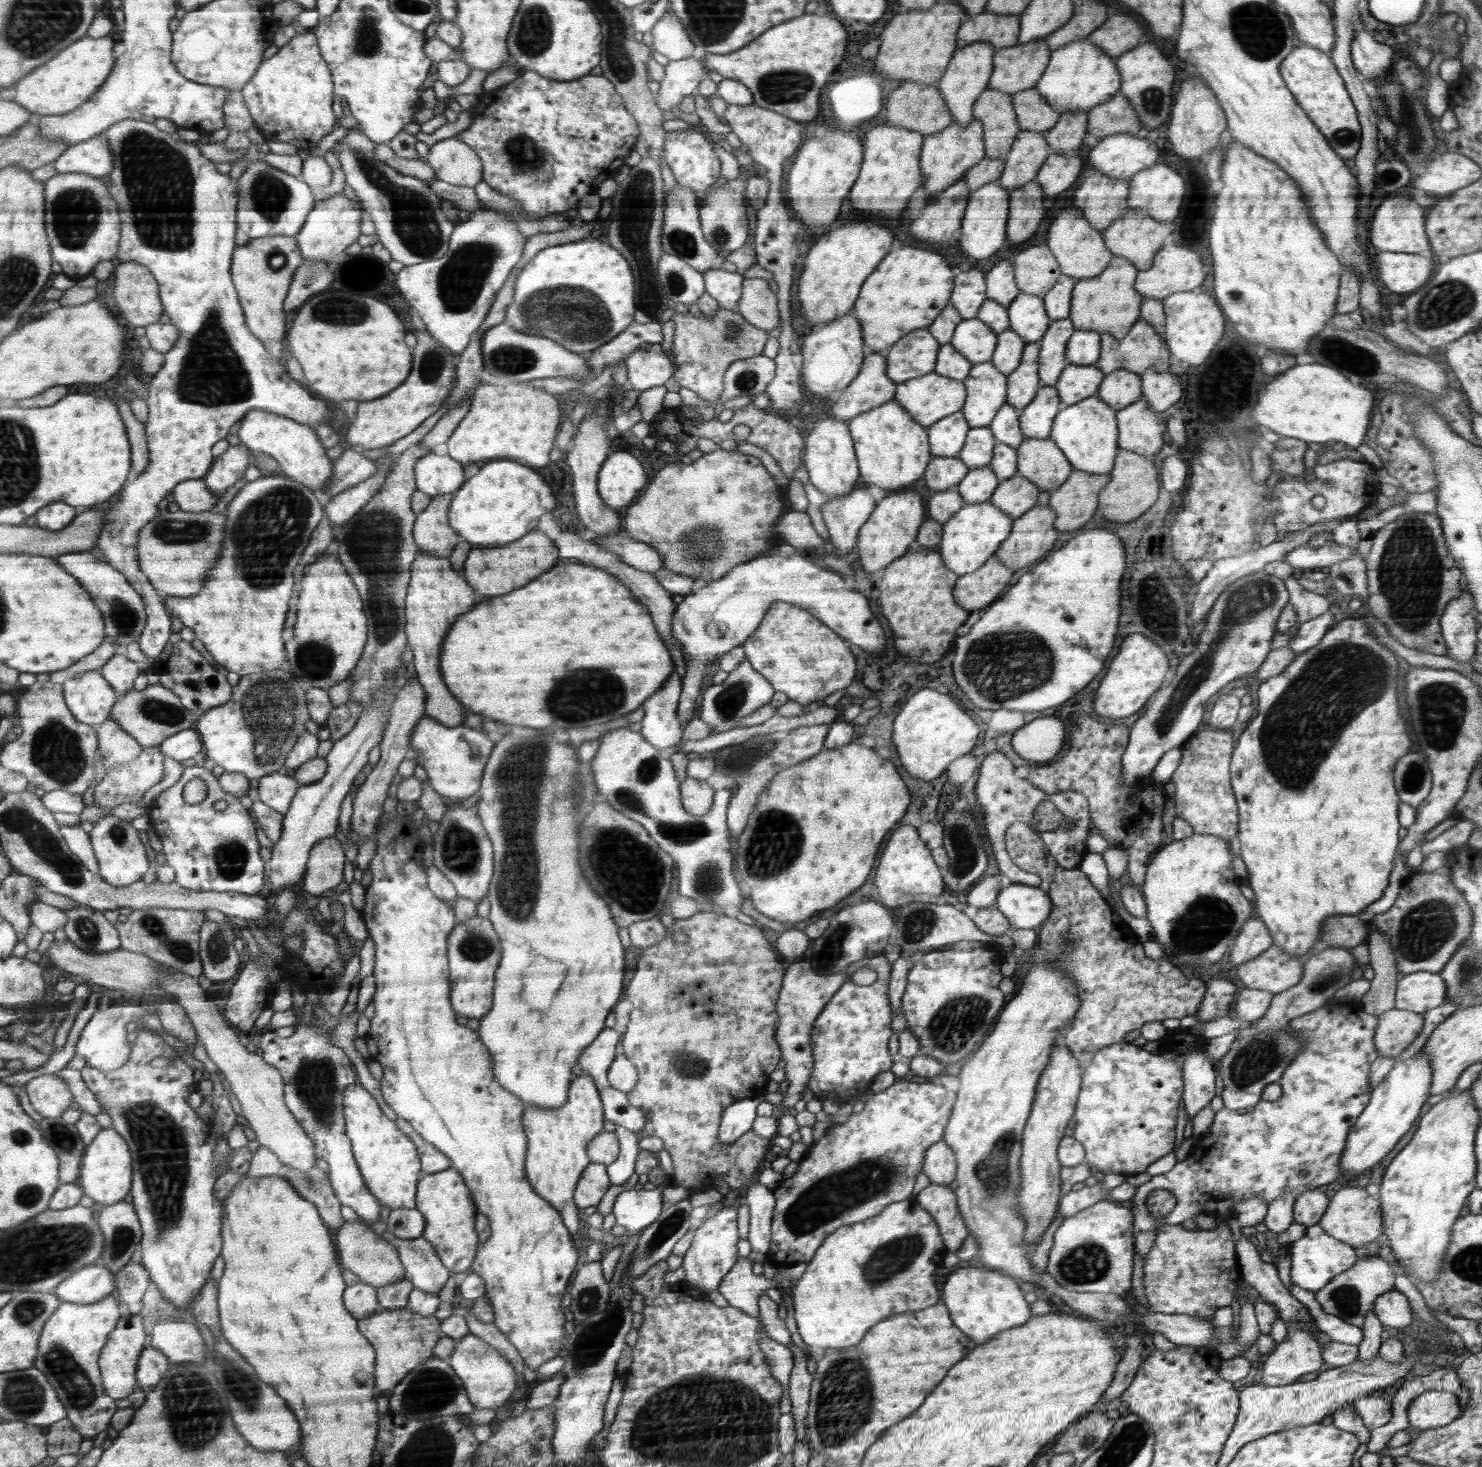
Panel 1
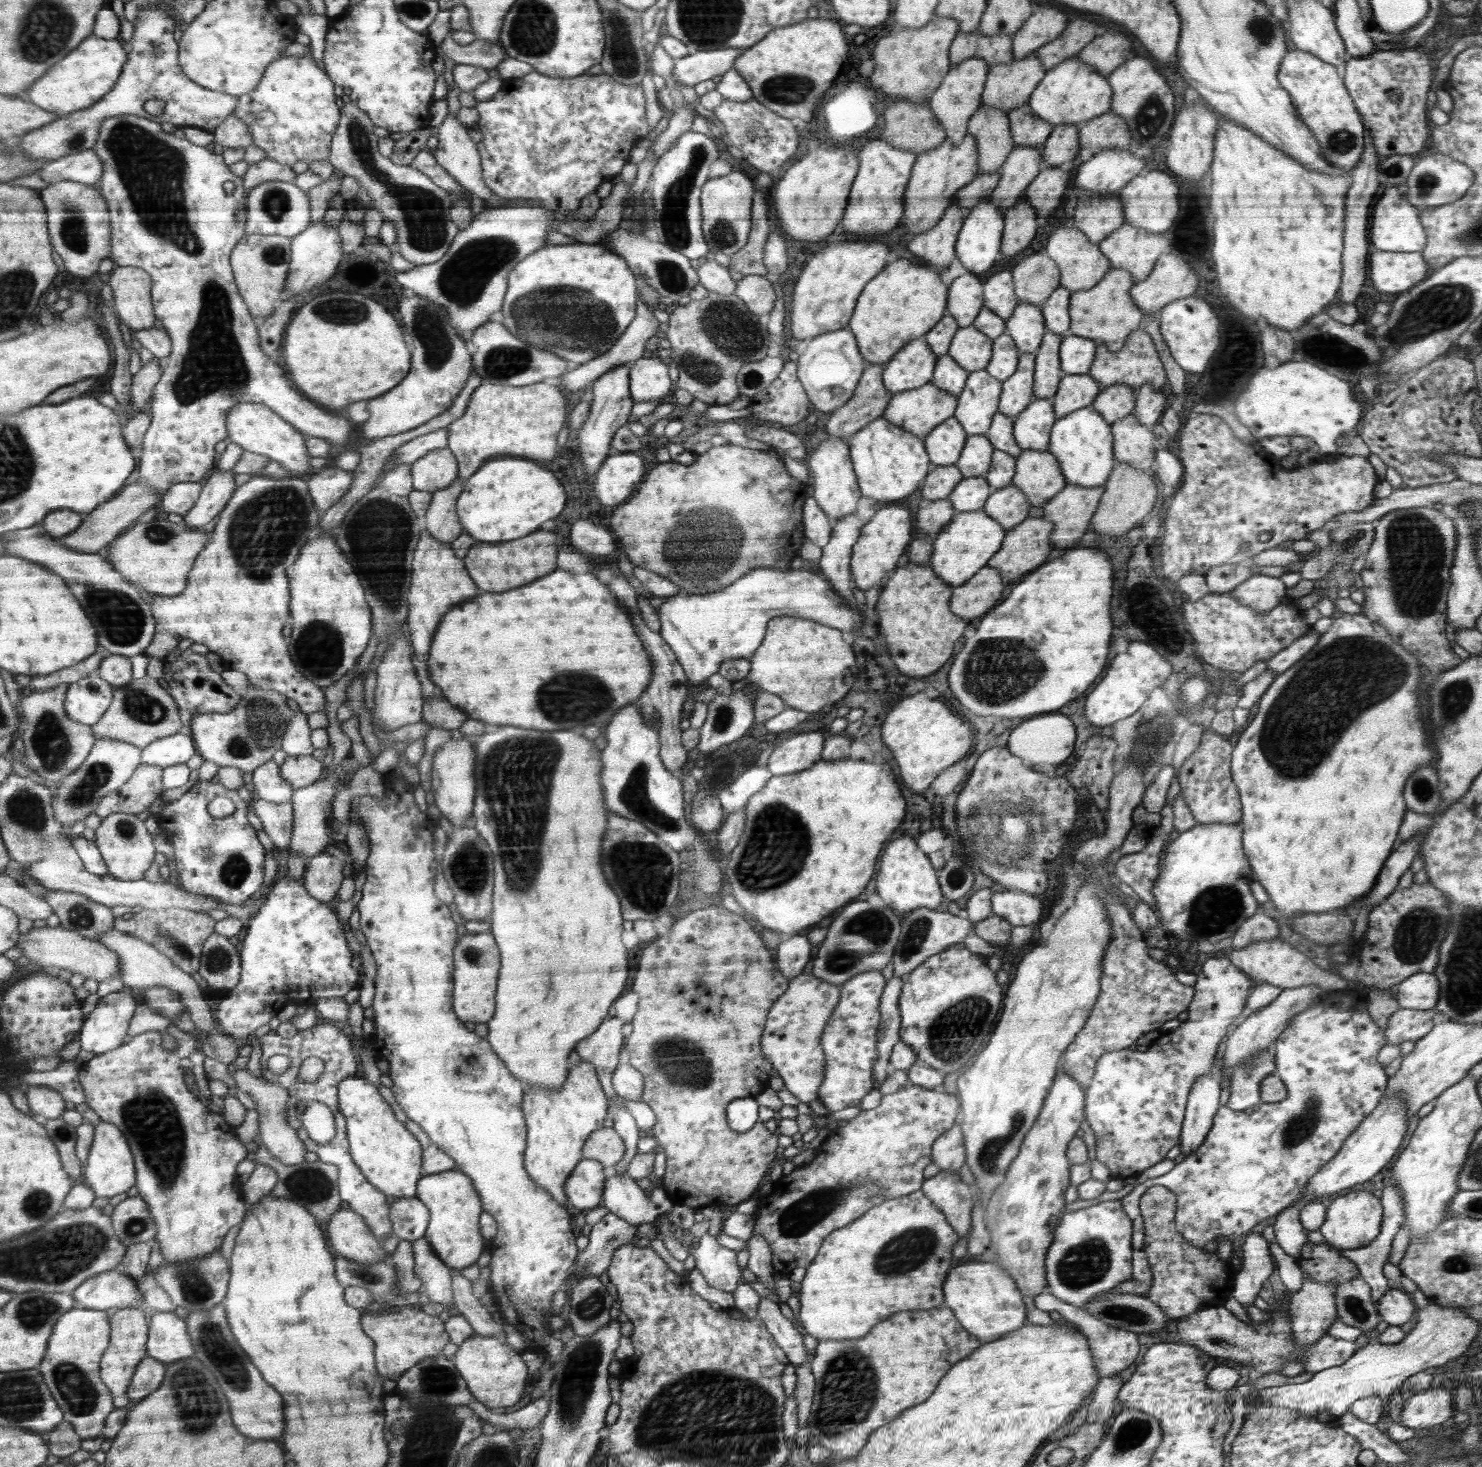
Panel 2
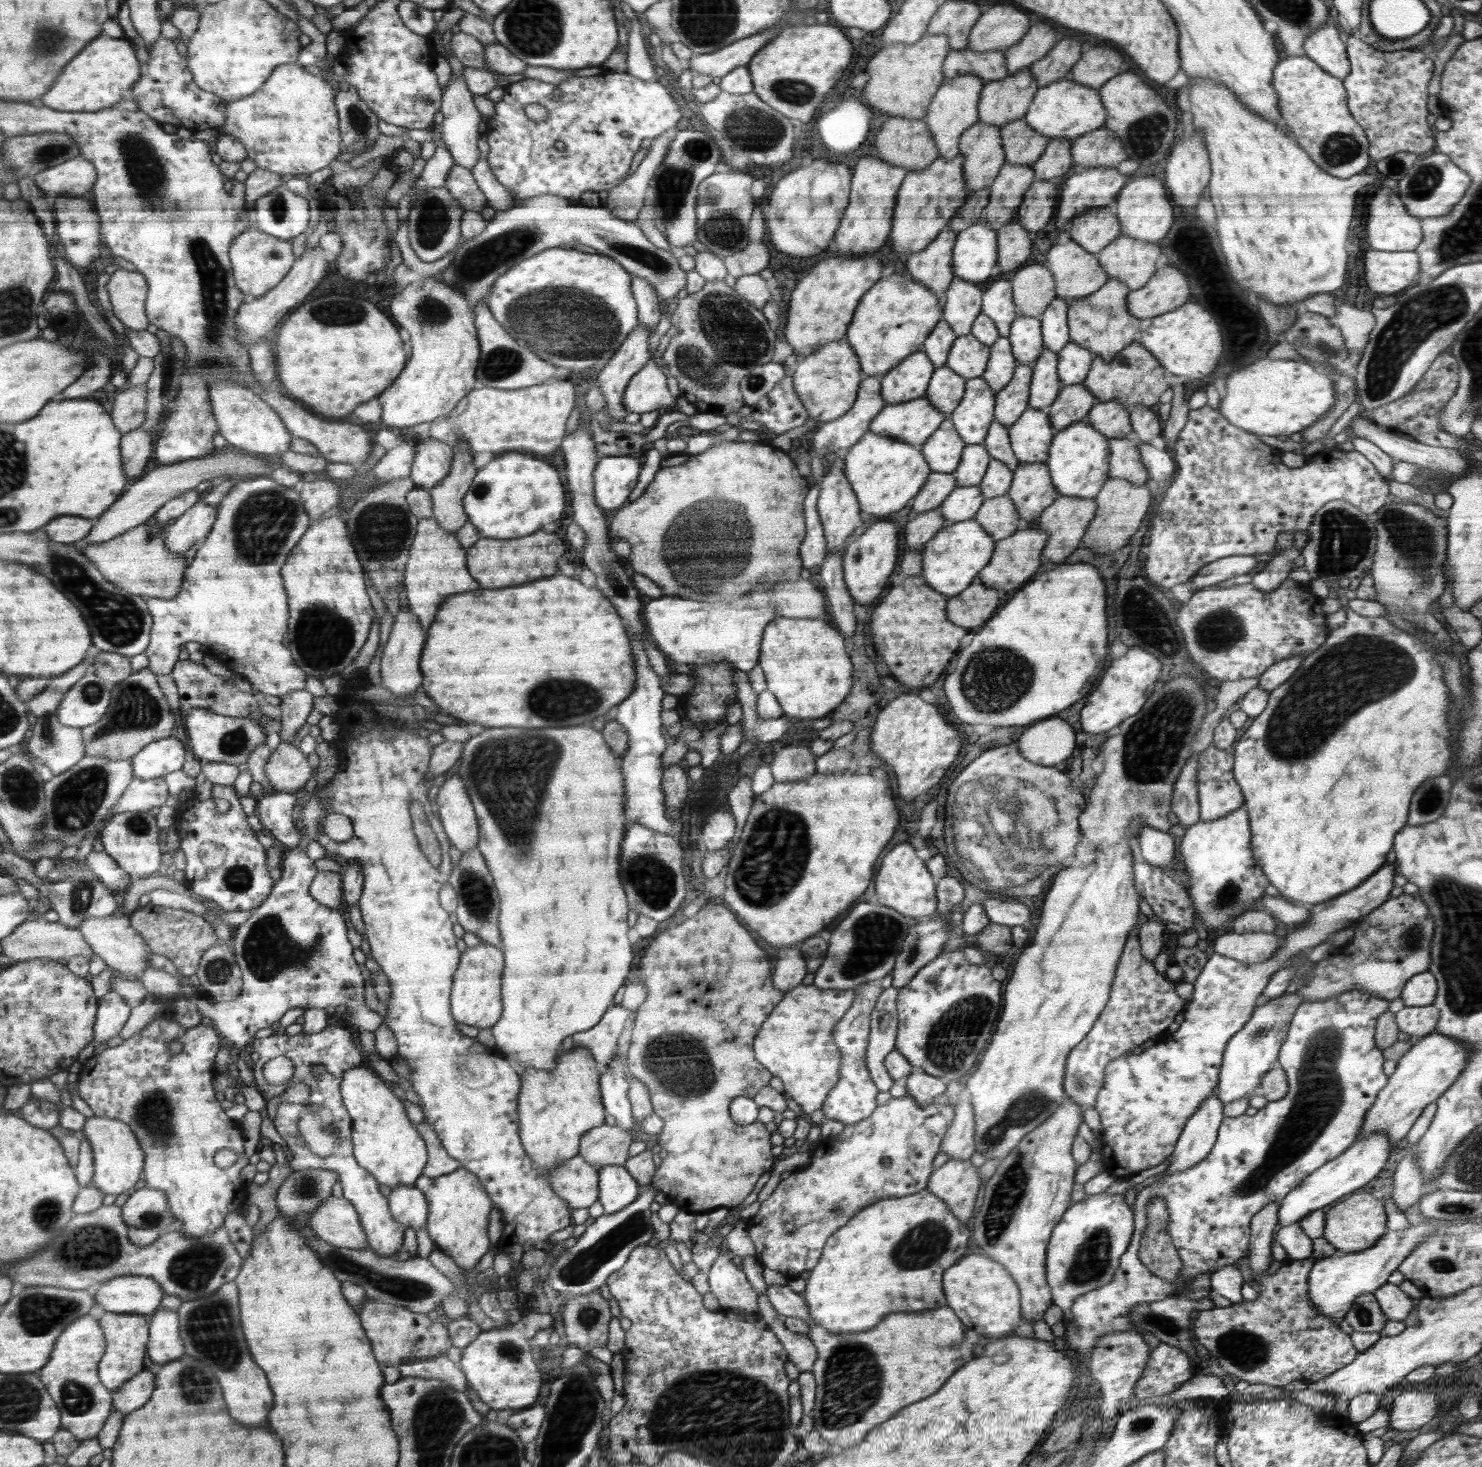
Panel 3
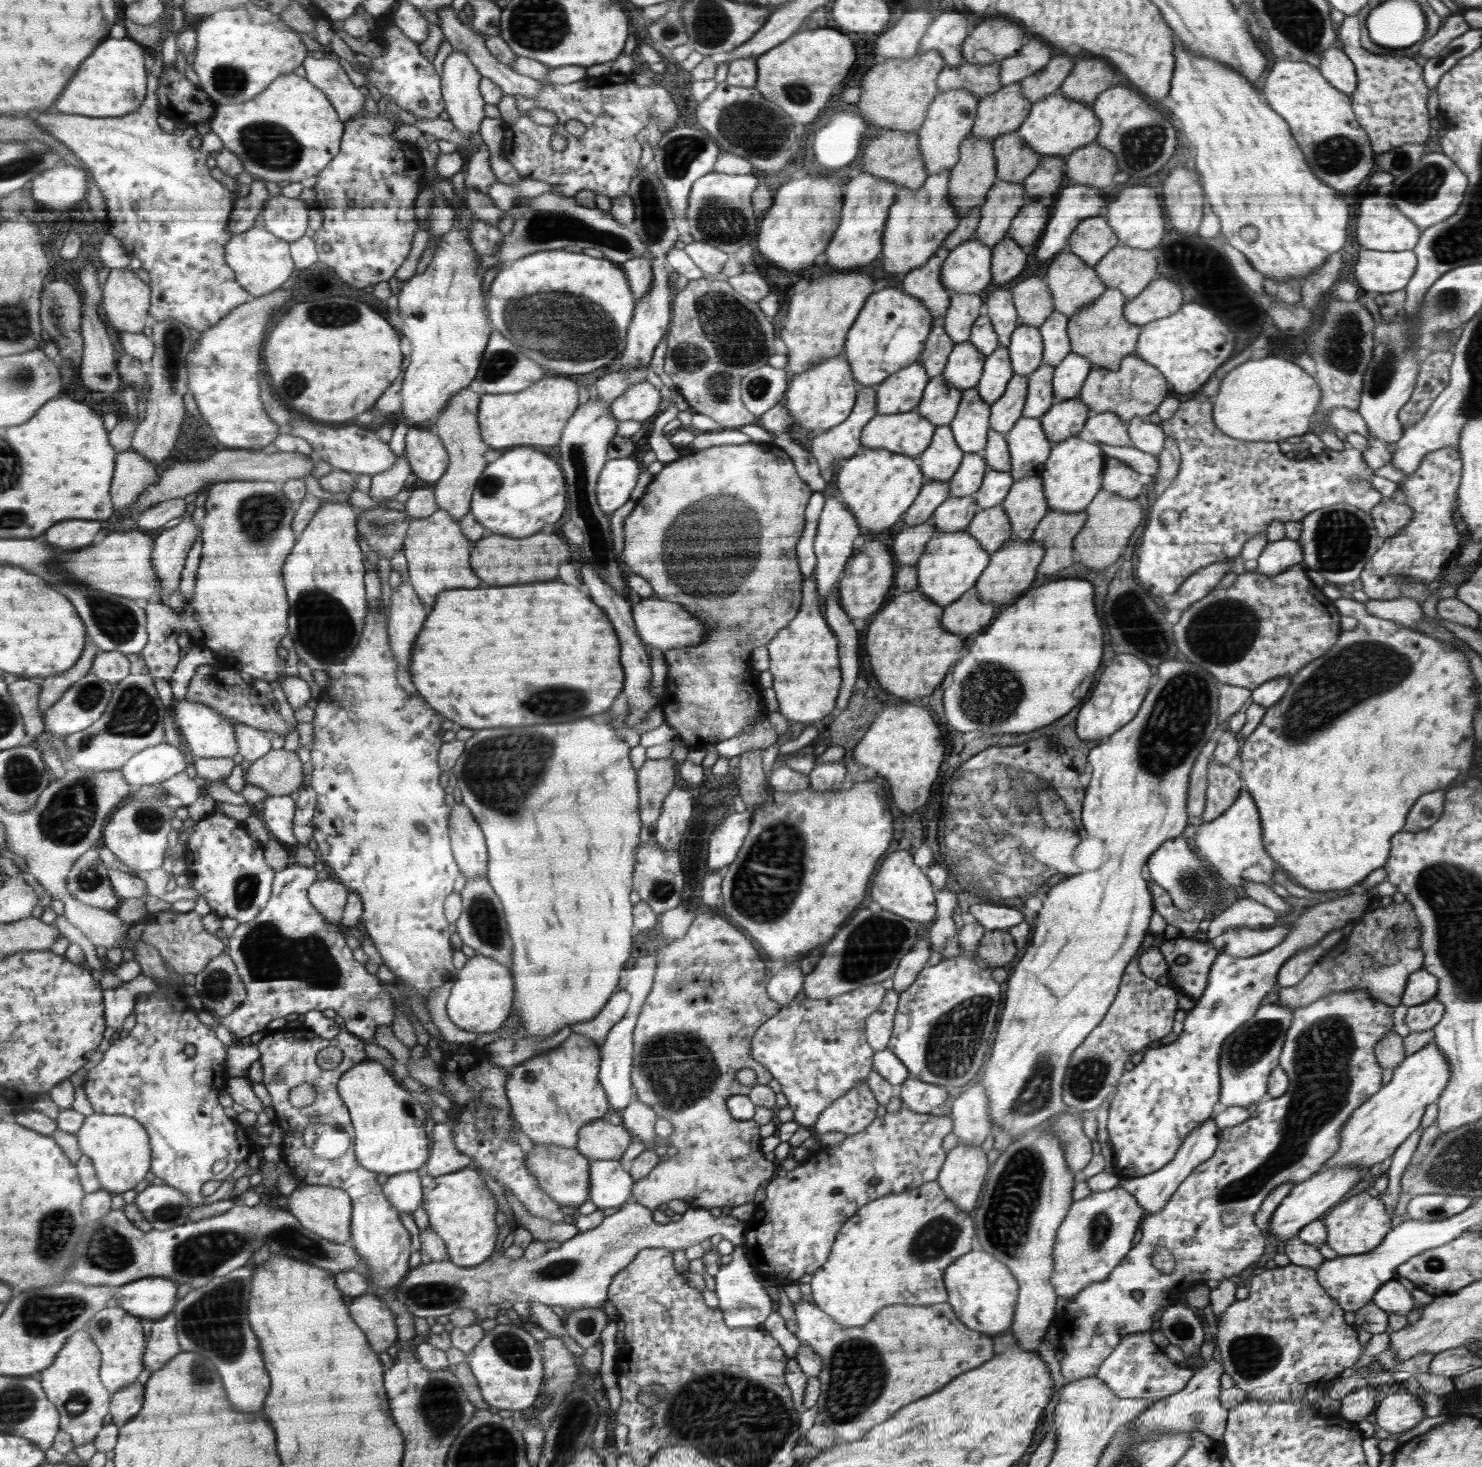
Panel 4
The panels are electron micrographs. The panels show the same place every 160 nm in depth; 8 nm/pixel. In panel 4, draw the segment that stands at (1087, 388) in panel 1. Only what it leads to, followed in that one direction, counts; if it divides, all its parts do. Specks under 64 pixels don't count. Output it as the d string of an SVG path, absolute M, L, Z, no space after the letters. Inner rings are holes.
M1079 397L1056 402L1040 418L1048 439L1055 445L1071 436L1084 434L1092 410Z

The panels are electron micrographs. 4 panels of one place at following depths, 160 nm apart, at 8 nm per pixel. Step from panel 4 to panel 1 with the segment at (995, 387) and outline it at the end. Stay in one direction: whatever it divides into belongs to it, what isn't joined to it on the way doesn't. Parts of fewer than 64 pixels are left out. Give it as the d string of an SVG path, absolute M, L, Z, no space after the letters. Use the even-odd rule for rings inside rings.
M1010 328L1006 329L1000 333L1000 338L997 340L997 349L993 353L991 363L1008 376L1016 370L1020 361L1022 361L1026 343L1019 333Z

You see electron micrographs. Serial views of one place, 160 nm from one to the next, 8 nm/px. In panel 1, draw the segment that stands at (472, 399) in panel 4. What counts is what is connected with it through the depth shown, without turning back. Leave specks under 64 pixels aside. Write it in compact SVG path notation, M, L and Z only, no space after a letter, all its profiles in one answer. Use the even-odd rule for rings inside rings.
M454 494L431 497L429 505L417 515L413 537L422 553L448 558L456 544L458 533L449 523L449 510Z

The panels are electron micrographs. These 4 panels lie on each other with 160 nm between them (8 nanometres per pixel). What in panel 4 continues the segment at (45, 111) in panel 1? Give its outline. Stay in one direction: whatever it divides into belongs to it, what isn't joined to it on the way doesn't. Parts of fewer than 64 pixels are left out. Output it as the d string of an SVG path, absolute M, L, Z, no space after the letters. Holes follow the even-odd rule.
M130 36L110 38L82 64L78 76L58 100L62 113L92 117L126 116L140 110L149 95L149 64L144 45Z

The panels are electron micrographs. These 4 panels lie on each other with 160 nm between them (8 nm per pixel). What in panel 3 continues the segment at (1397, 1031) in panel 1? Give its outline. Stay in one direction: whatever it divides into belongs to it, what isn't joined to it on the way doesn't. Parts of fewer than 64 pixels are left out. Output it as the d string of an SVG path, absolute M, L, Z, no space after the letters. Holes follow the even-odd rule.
M1434 1005L1404 1007L1395 1013L1398 1028L1413 1039L1432 1033L1439 1019L1439 1010Z

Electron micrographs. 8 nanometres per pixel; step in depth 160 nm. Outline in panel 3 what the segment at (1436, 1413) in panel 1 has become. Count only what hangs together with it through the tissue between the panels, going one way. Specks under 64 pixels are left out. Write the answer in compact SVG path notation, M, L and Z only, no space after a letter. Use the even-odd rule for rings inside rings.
M1410 1390L1396 1396L1389 1410L1389 1426L1400 1431L1417 1431L1430 1422L1438 1410L1438 1396Z

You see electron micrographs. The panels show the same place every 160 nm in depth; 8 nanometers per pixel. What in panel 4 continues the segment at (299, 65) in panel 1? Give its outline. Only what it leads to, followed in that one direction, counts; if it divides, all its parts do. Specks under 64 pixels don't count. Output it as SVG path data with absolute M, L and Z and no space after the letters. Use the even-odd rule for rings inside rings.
M289 72L285 75L280 75L276 80L273 80L273 84L270 84L269 88L266 88L265 92L255 96L252 100L244 102L244 104L226 104L218 106L215 118L210 122L211 131L214 131L220 140L232 154L236 153L238 158L241 158L244 171L249 172L254 178L261 178L268 182L302 182L304 178L310 178L310 176L316 176L320 171L324 170L333 158L340 152L340 136L342 136L342 122L338 120L336 116L337 109L334 108L333 103L329 100L322 90L318 89L313 82L306 80L303 77L296 75L293 72Z

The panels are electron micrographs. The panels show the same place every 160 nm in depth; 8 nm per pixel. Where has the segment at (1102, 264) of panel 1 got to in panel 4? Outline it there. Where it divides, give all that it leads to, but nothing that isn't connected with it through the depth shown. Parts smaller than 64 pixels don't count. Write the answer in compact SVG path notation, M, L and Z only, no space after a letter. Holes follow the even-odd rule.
M1074 252L1057 254L1044 280L1052 290L1056 310L1068 318L1094 303L1107 289L1096 269Z

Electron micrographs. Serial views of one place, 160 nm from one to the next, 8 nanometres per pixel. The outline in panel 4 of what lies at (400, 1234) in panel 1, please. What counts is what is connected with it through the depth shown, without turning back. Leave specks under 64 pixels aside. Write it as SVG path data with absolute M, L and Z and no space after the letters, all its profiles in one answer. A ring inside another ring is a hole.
M417 1171L390 1175L384 1179L385 1195L400 1211L412 1213L423 1203L421 1176Z

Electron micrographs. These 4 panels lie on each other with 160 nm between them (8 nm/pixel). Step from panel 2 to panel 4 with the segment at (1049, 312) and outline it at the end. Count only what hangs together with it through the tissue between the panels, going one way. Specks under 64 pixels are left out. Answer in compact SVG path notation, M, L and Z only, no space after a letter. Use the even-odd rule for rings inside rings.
M1056 308L1053 315L1042 324L1040 331L1045 337L1045 363L1058 366L1071 352L1071 345L1067 333L1069 318L1058 312Z

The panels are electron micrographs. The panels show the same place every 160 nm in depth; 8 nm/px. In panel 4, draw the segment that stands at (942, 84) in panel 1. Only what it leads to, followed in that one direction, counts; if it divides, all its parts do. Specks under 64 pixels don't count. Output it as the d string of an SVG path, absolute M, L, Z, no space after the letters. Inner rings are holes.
M949 90L937 95L937 99L929 107L925 122L918 130L928 175L951 170L956 166L960 159L961 143L972 134L972 128L976 124L978 106L980 99L969 90Z

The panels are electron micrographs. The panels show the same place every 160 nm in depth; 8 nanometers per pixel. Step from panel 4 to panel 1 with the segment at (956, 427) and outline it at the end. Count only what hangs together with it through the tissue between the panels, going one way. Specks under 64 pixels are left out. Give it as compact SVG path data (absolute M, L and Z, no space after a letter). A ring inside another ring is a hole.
M991 361L973 366L965 378L968 396L961 411L973 428L988 427L1006 403L1008 376Z

